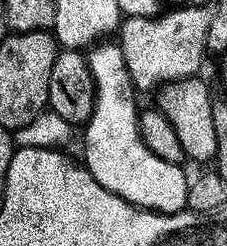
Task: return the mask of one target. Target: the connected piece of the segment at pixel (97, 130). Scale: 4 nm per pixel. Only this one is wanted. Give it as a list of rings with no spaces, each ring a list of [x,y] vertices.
[[[98,43],[89,50],[88,60],[90,74],[94,76],[94,110],[89,121],[84,126],[86,132],[86,158],[84,164],[90,174],[98,180],[110,193],[122,197],[129,205],[137,205],[140,209],[148,209],[151,213],[180,213],[186,209],[186,196],[190,181],[186,177],[185,168],[182,165],[173,165],[160,155],[156,155],[144,143],[138,126],[140,105],[134,102],[136,90],[130,82],[130,72],[124,63],[122,46],[117,43]]]

